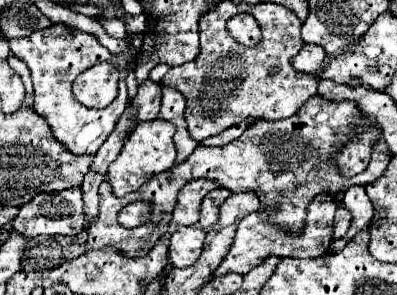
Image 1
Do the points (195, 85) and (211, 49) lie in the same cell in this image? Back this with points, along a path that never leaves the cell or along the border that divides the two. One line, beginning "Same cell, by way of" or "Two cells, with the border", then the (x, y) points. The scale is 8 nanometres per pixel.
Same cell, by way of (205, 52)

